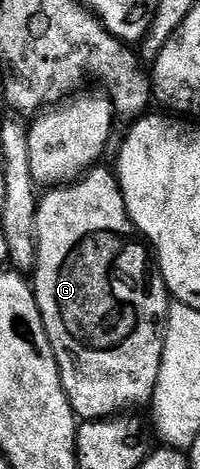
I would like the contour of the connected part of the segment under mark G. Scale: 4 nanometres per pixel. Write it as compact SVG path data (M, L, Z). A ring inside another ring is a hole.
M95 166L84 171L68 188L55 186L52 192L42 193L39 208L35 211L35 266L33 269L33 287L35 301L41 310L43 325L47 331L47 337L51 343L51 349L55 355L55 361L61 374L61 382L65 394L69 398L71 408L79 418L109 418L125 404L138 405L140 400L151 400L155 391L157 374L161 370L161 354L165 339L165 325L167 323L169 293L167 283L163 281L163 275L159 269L159 260L153 255L153 249L147 243L142 232L136 228L127 212L123 192L119 189L119 177L114 171Z

